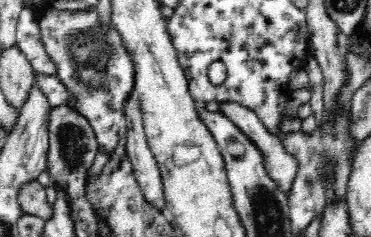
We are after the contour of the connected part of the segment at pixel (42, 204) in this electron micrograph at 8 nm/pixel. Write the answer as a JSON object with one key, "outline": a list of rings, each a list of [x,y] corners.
{"outline":[[[36,179],[24,181],[16,191],[16,200],[23,214],[48,220],[52,216],[52,205],[46,199],[45,188]]]}

